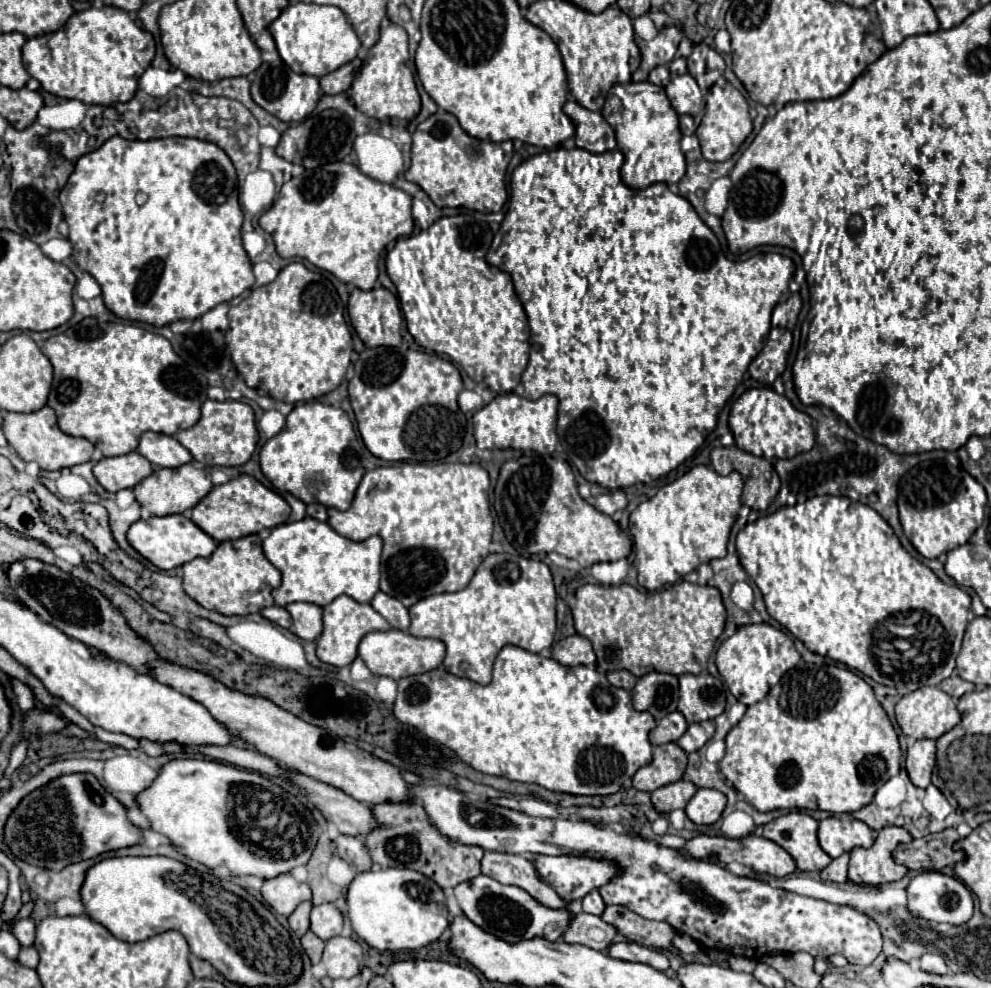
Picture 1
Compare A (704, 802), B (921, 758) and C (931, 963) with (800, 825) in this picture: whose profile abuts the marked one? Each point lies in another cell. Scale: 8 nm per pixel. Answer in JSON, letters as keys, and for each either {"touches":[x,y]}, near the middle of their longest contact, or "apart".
{"A":"apart","B":"apart","C":"apart"}

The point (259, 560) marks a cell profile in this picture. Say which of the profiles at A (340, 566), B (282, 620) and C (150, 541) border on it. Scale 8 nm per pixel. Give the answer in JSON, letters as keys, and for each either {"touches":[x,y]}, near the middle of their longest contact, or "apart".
{"A":{"touches":[275,567]},"B":{"touches":[266,607]},"C":{"touches":[201,556]}}

